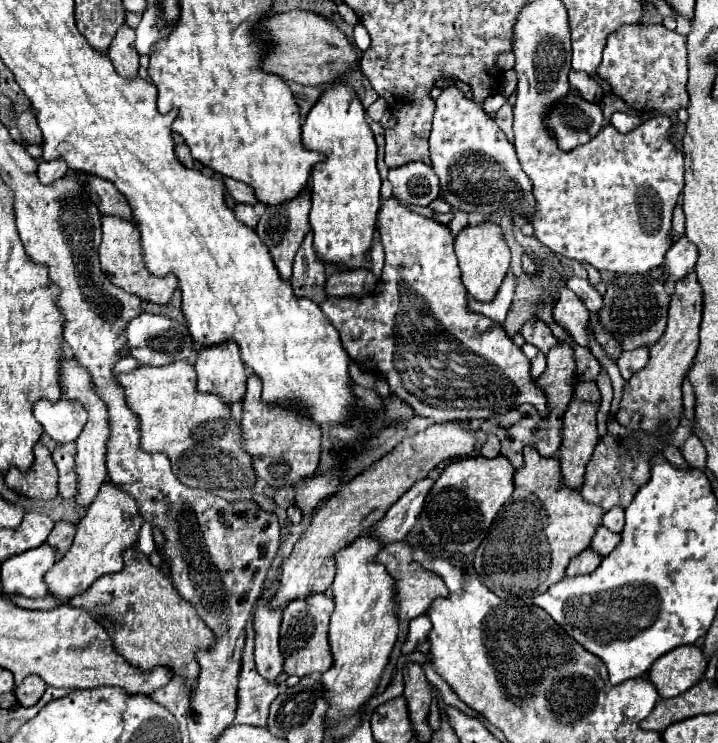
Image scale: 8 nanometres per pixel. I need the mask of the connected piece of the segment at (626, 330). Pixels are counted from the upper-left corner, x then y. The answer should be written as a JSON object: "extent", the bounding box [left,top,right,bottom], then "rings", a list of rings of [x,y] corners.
{"extent":[598,274,670,350],"rings":[[[618,274],[616,282],[606,288],[602,294],[604,306],[598,312],[598,320],[606,332],[610,332],[620,344],[622,350],[634,350],[640,346],[652,346],[666,330],[670,294],[666,292],[664,282],[648,274]]]}

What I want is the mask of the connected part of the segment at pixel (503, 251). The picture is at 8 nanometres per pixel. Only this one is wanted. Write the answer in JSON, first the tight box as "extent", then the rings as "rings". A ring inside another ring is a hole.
{"extent":[454,222,510,302],"rings":[[[484,222],[474,228],[468,226],[458,234],[454,248],[462,270],[462,284],[466,286],[470,298],[478,302],[492,302],[510,266],[510,250],[504,242],[500,226],[496,226],[494,222]]]}

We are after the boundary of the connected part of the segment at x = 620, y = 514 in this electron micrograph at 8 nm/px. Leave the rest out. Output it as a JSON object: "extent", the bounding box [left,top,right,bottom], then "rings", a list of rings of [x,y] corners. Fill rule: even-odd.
{"extent":[602,508,624,532],"rings":[[[612,508],[610,512],[604,514],[602,524],[610,530],[610,532],[622,532],[624,528],[624,508]]]}

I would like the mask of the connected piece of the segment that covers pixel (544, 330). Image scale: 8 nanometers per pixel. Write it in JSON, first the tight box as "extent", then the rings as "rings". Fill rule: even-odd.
{"extent":[518,320,558,354],"rings":[[[528,320],[528,322],[518,330],[518,334],[522,334],[522,338],[524,338],[528,344],[534,344],[534,346],[536,346],[538,350],[542,350],[544,354],[548,354],[548,350],[558,344],[558,340],[554,338],[550,326],[544,324],[542,320]]]}

